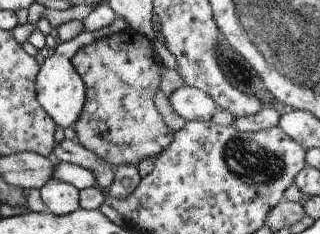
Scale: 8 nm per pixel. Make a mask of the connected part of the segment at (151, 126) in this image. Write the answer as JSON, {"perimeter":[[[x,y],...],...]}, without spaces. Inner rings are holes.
{"perimeter":[[[128,28],[126,31],[86,44],[79,48],[73,58],[73,64],[85,81],[86,88],[85,106],[73,127],[76,131],[76,141],[115,168],[120,164],[136,166],[145,158],[155,160],[176,136],[176,132],[164,123],[154,105],[154,95],[160,90],[164,65],[152,46],[152,39]]]}

